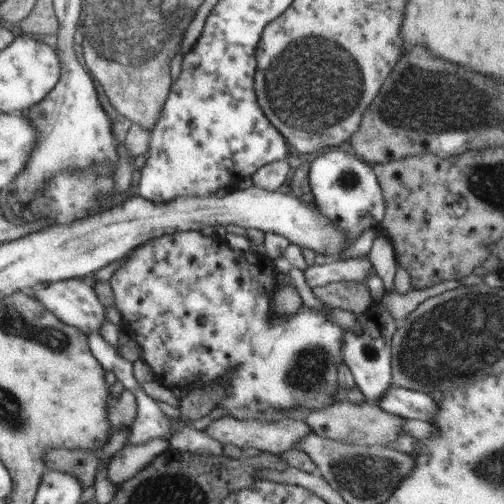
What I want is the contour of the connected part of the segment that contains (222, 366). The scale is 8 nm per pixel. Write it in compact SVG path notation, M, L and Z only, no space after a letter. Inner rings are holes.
M195 230L161 235L135 247L123 258L108 283L121 324L129 338L137 342L141 359L151 369L153 379L171 389L172 384L190 380L193 386L203 388L225 378L227 398L219 406L235 420L277 422L291 408L305 408L309 412L333 402L333 394L339 388L338 367L343 363L343 328L329 320L327 305L321 312L304 307L291 316L271 316L275 270L267 260L267 256L257 256L250 250L229 250L219 235L210 238Z

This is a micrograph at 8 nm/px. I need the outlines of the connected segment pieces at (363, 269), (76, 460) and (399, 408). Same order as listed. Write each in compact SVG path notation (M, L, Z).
M365 255L347 261L327 261L322 266L309 266L306 283L311 290L337 281L359 282L359 284L365 285L366 278L371 273L373 273L373 268Z
M130 429L115 431L108 437L107 442L97 450L65 450L65 448L53 448L45 452L43 466L69 476L75 476L81 488L89 488L93 484L94 471L97 465L110 458L120 450L130 433Z
M390 386L383 392L379 402L373 402L379 410L402 419L417 419L431 422L437 414L437 402L431 396L417 391Z

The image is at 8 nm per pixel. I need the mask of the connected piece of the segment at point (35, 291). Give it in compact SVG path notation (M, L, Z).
M69 278L54 283L47 283L47 286L35 286L29 291L32 298L35 298L39 304L43 304L43 308L47 312L54 313L56 317L71 328L79 330L83 336L87 336L90 332L99 332L99 326L103 322L107 322L101 302L97 300L93 286L81 278Z

